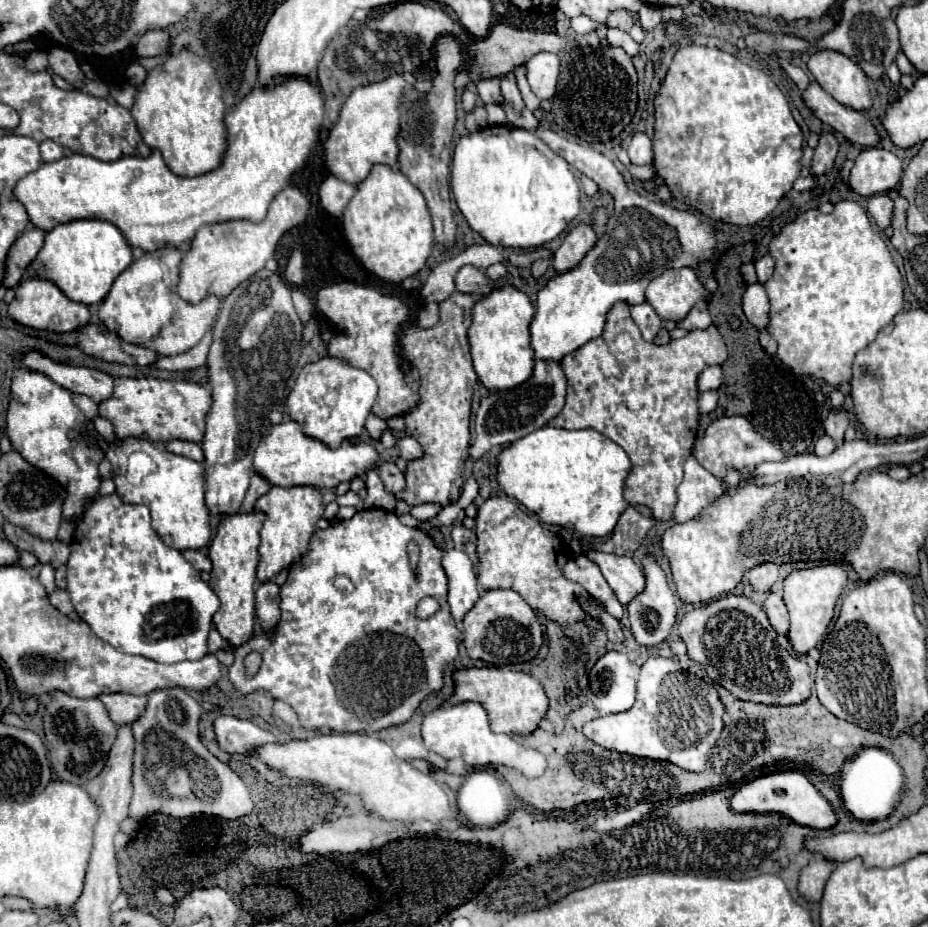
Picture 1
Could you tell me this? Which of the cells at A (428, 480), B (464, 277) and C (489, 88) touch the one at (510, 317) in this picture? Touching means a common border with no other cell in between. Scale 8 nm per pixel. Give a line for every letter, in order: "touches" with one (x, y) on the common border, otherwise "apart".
A: touches (468, 341)
B: touches (488, 293)
C: apart

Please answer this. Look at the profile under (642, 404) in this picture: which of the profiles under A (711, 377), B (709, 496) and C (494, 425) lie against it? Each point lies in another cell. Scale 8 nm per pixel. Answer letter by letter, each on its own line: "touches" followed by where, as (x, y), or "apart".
A: touches (701, 372)
B: touches (679, 486)
C: touches (566, 391)

